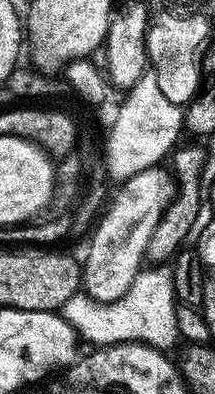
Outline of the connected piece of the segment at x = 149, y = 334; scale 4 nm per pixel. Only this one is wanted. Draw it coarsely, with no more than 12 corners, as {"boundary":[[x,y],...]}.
{"boundary":[[139,269],[120,299],[79,291],[61,315],[83,342],[179,340],[174,271]]}

